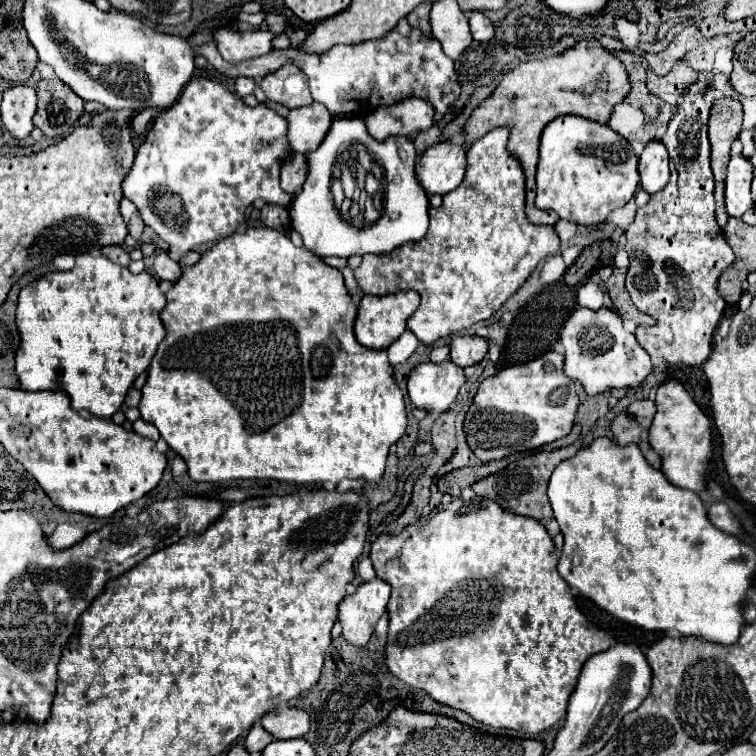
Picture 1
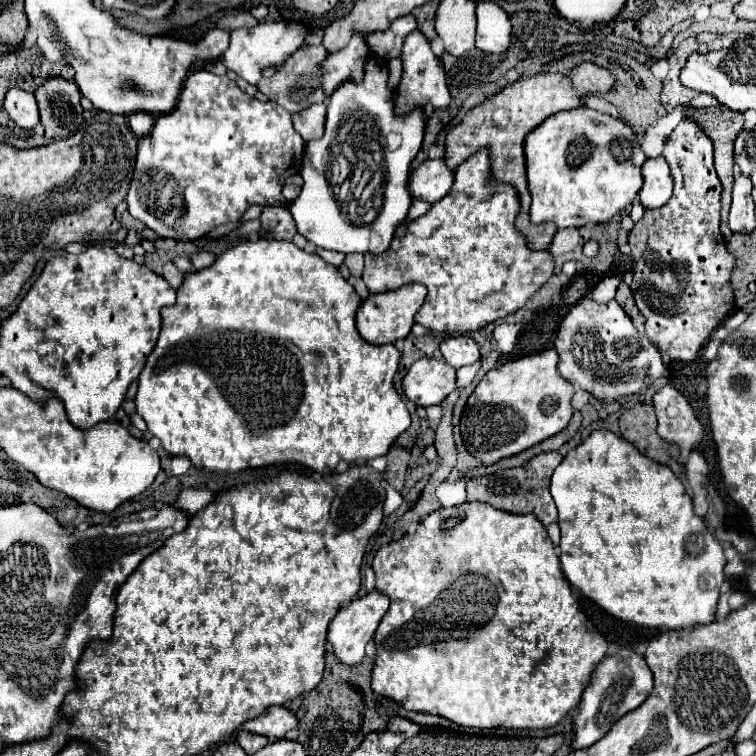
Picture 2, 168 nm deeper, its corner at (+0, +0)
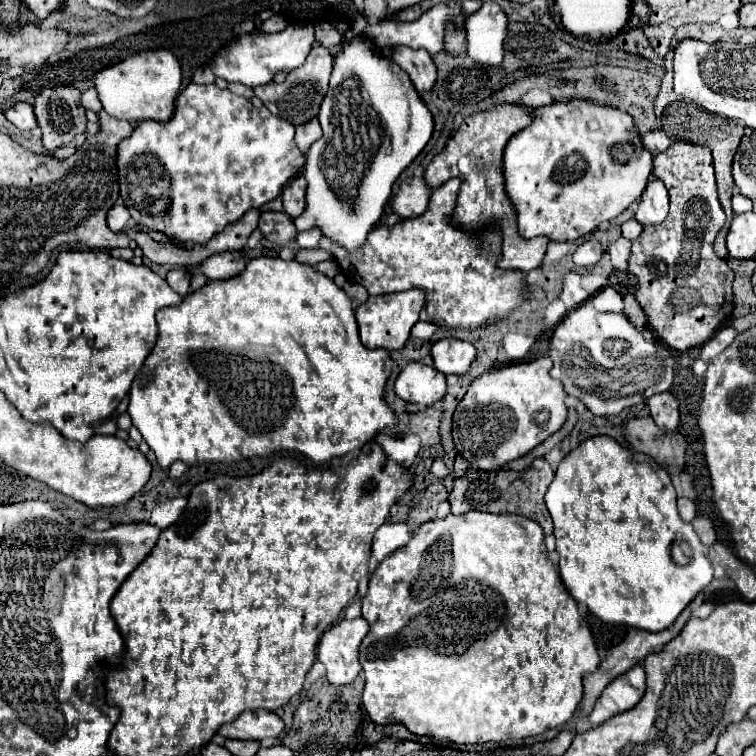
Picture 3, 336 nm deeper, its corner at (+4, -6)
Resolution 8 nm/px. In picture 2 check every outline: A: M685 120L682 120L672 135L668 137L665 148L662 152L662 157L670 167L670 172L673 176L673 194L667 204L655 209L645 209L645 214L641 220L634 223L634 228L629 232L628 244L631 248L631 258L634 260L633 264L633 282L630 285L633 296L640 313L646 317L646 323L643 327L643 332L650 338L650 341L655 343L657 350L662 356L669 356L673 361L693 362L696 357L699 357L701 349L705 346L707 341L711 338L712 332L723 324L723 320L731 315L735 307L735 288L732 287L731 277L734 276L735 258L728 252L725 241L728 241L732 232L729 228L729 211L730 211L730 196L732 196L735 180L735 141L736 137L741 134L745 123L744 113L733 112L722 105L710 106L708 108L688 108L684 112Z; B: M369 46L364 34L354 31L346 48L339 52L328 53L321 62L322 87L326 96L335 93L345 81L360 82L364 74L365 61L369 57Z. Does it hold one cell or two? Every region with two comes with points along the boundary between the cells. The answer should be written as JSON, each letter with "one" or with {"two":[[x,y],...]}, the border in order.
{"A":{"two":[[685,119],[691,119],[712,143],[714,169],[721,186],[719,229],[725,240]]},"B":"one"}

